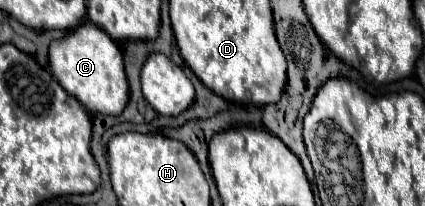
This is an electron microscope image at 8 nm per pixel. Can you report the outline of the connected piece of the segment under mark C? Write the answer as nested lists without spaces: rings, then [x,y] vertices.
[[[92,23],[80,25],[76,31],[58,39],[50,47],[50,69],[58,83],[76,97],[90,113],[118,115],[128,101],[128,79],[124,73],[122,51],[110,39],[108,33],[102,33]]]

